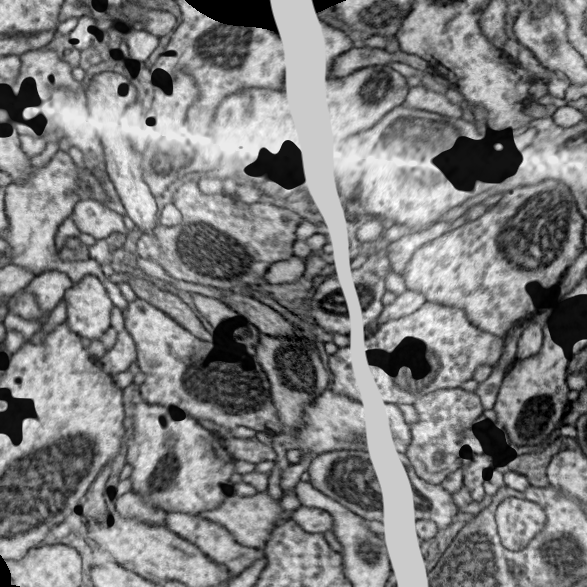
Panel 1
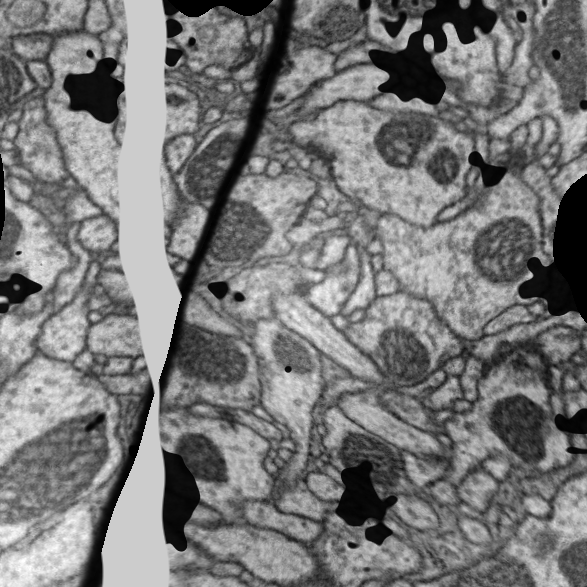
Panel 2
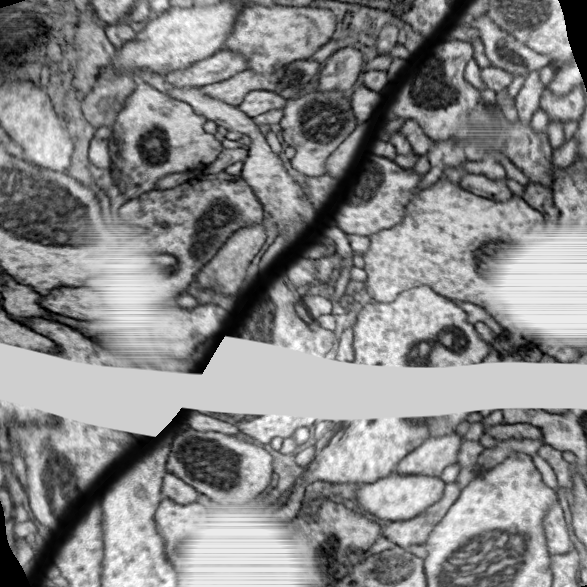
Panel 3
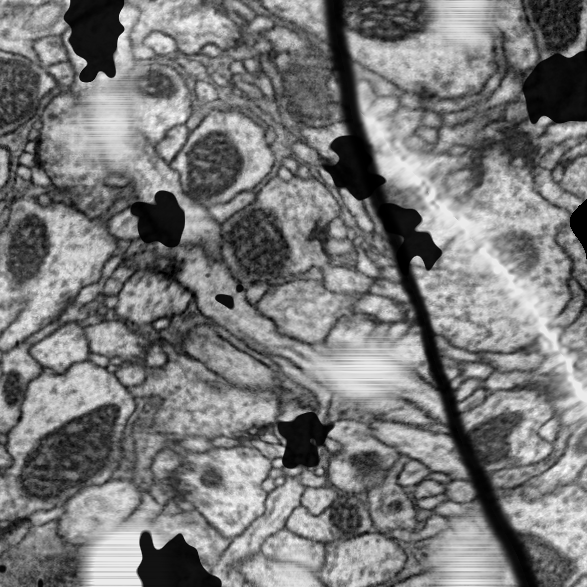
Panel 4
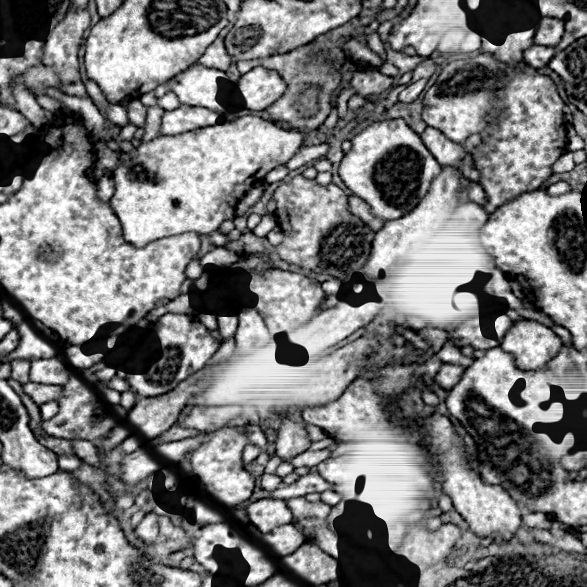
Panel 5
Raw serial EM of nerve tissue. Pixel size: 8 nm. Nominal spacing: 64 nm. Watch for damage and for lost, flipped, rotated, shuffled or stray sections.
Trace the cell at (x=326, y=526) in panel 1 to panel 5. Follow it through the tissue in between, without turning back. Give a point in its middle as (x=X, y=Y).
(x=266, y=516)

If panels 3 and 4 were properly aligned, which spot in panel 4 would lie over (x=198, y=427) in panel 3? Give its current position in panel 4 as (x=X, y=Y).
(x=214, y=204)

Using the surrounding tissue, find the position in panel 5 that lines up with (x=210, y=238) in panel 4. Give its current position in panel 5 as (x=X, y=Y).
(x=389, y=244)

